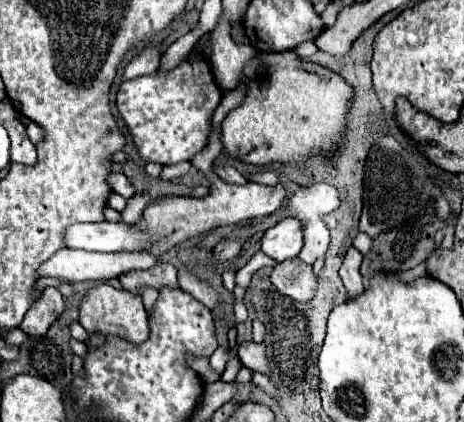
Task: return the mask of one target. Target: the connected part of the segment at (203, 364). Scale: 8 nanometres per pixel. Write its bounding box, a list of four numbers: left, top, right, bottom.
[186,356,221,383]

